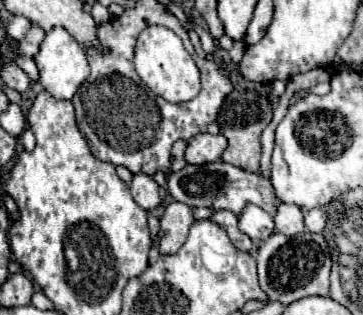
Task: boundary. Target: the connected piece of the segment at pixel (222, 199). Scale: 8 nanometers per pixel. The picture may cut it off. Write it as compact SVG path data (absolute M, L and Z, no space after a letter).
M223 160L203 164L203 166L185 166L181 172L171 172L167 176L167 188L171 196L187 206L207 206L215 212L229 210L233 214L241 214L241 208L245 204L257 204L265 212L273 214L277 210L277 196L271 186L271 180L263 176L261 172L245 172L243 168L235 168L233 164L227 164Z

